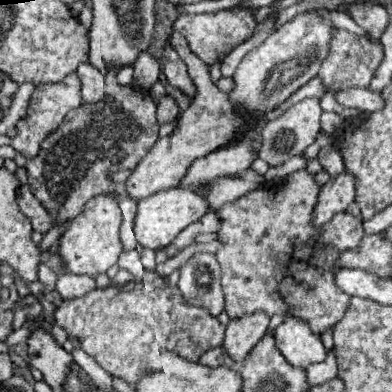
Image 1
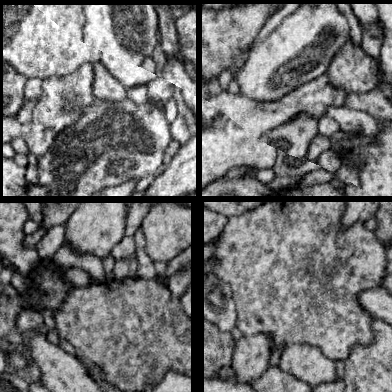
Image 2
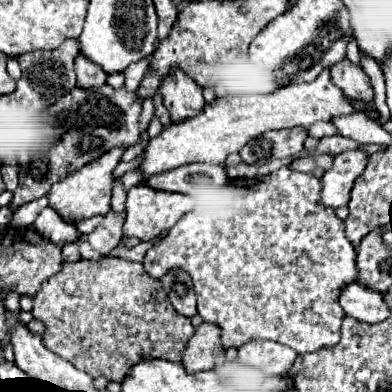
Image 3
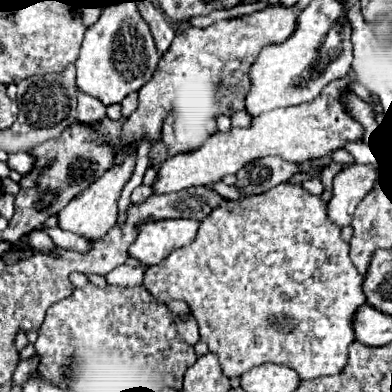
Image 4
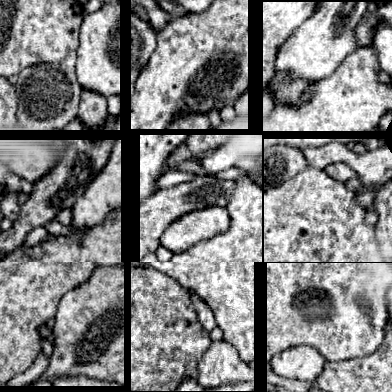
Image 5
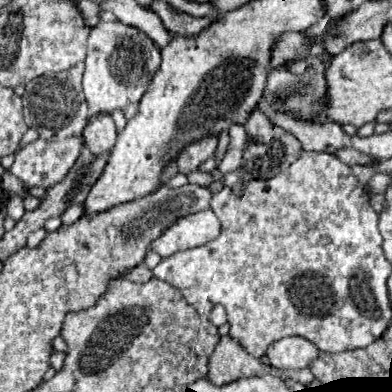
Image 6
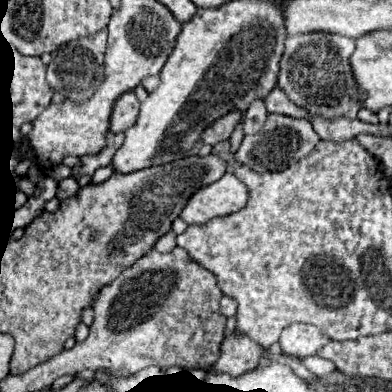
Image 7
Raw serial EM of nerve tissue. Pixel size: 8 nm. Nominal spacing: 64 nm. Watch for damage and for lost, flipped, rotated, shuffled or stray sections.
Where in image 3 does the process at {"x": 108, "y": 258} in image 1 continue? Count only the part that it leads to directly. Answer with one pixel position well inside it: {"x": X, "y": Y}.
{"x": 86, "y": 193}

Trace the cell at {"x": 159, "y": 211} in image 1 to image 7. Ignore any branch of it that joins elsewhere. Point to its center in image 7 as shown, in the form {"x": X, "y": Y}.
{"x": 229, "y": 196}

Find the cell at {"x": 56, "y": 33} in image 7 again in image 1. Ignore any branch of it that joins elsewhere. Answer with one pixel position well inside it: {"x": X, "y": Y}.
{"x": 18, "y": 25}

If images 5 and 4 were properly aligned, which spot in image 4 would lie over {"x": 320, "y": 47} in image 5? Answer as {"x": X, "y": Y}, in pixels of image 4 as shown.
{"x": 306, "y": 67}

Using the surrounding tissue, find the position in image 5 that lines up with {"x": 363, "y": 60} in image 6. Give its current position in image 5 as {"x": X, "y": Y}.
{"x": 361, "y": 70}

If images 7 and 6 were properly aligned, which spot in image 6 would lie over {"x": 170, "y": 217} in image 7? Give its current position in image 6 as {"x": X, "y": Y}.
{"x": 147, "y": 250}

